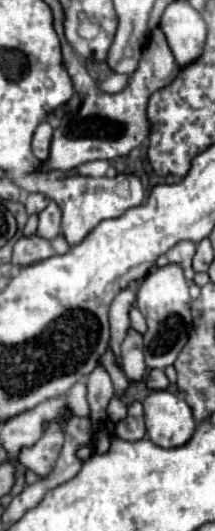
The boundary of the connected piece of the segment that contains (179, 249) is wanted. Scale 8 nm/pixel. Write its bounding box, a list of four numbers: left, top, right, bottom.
[162,242,196,256]

